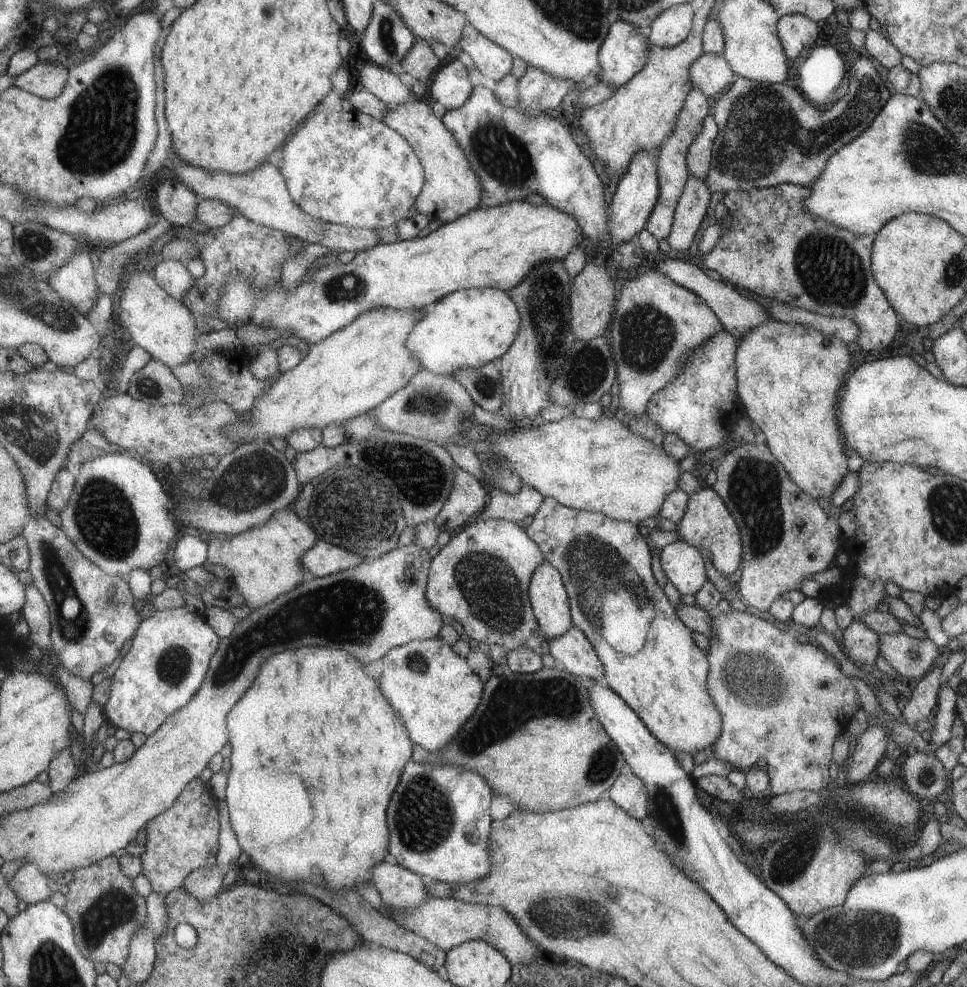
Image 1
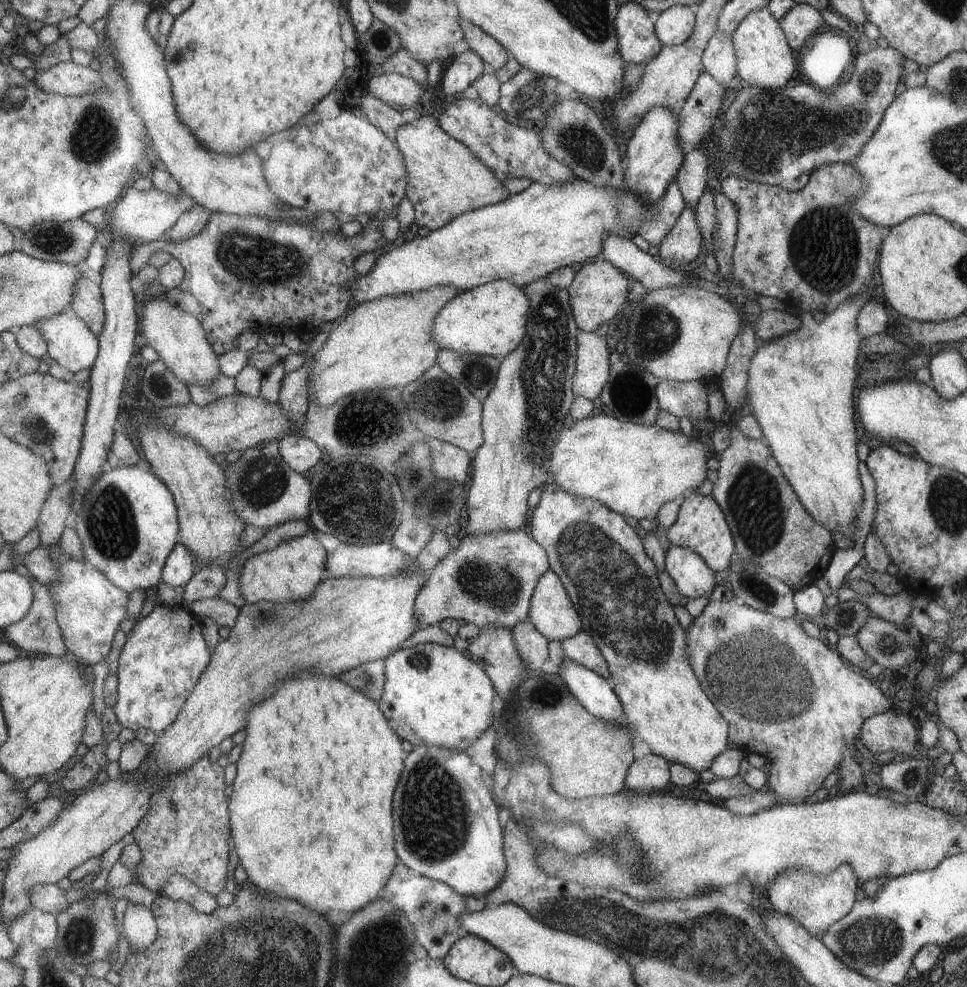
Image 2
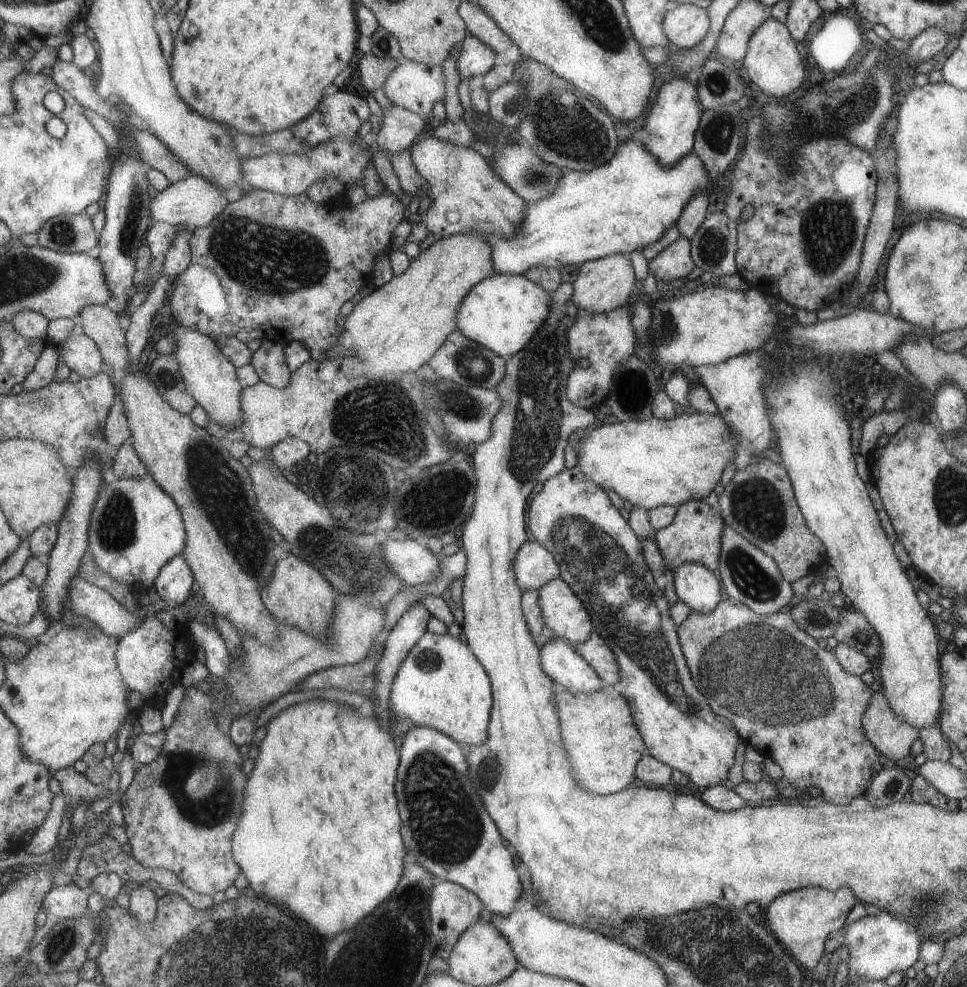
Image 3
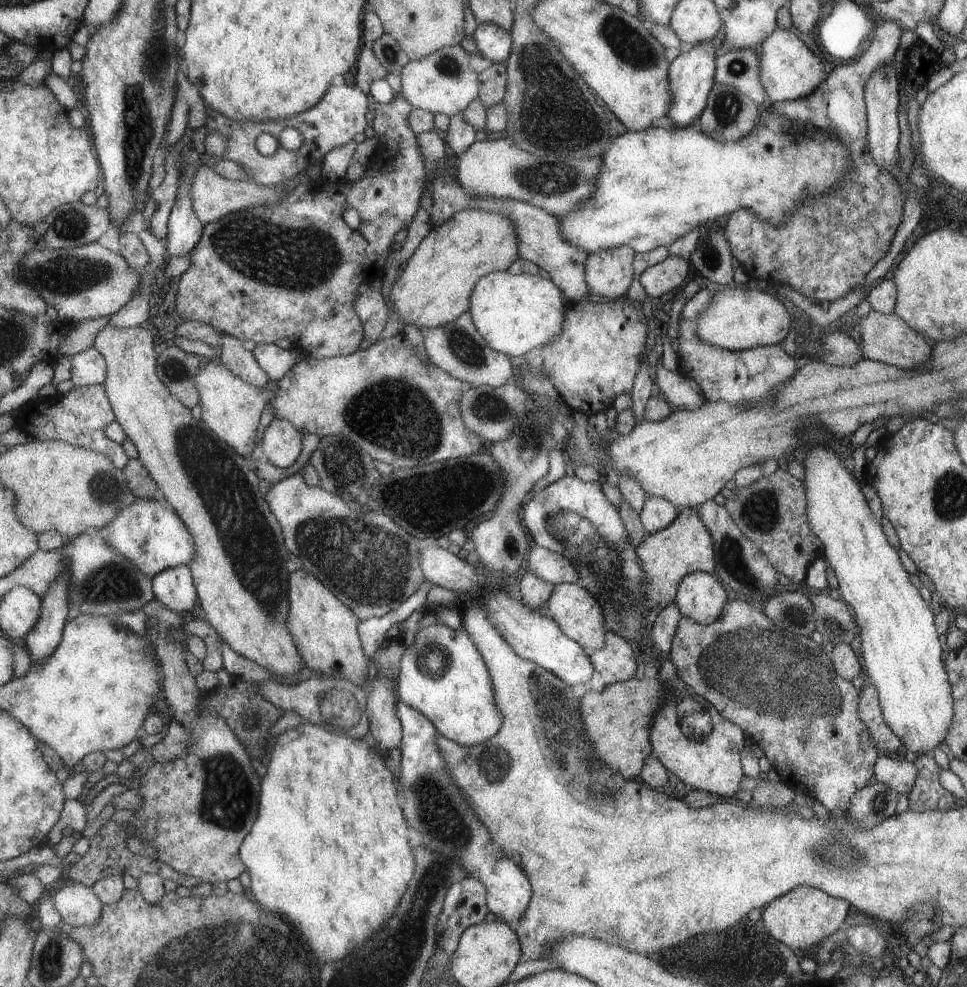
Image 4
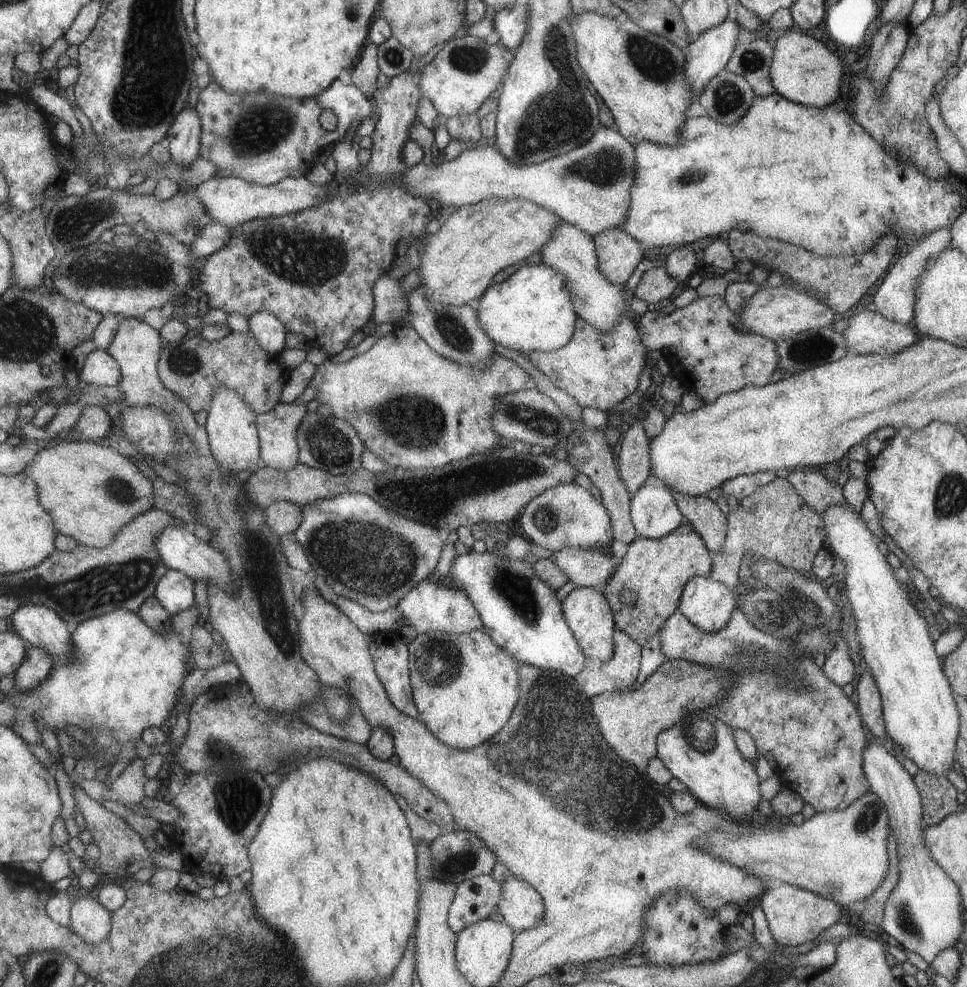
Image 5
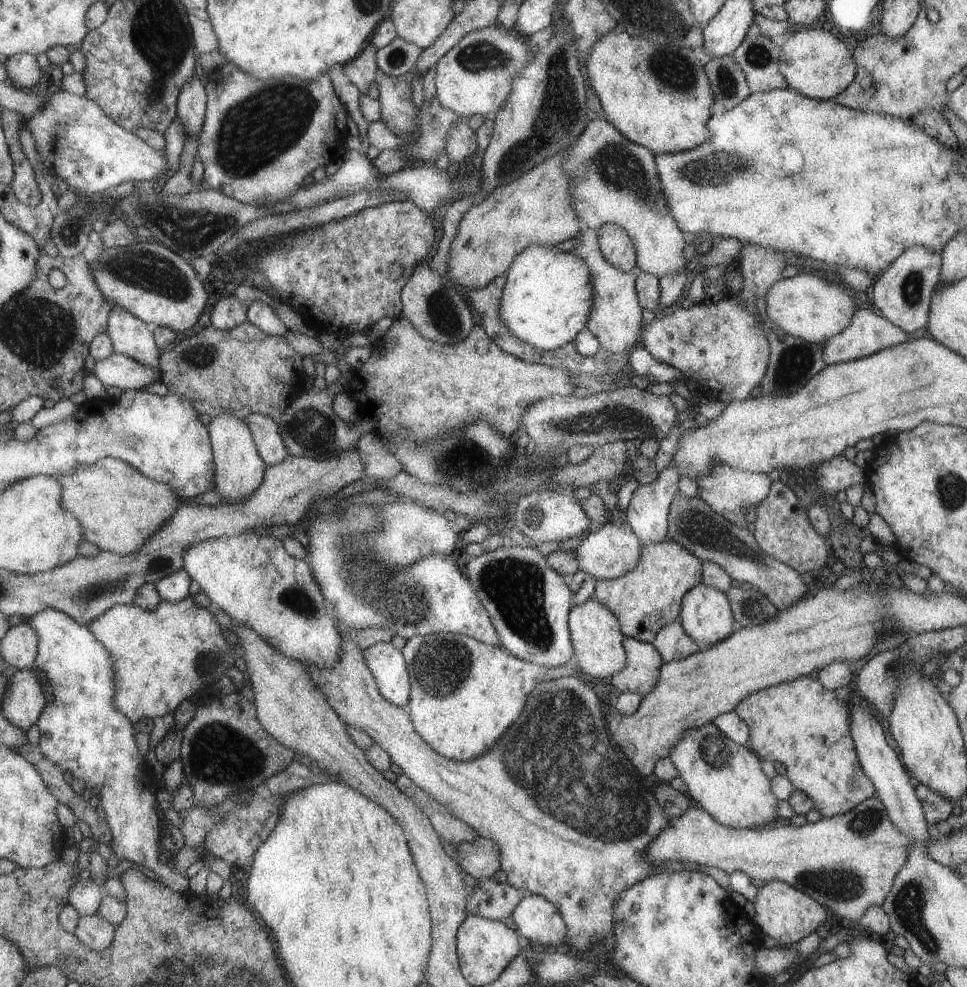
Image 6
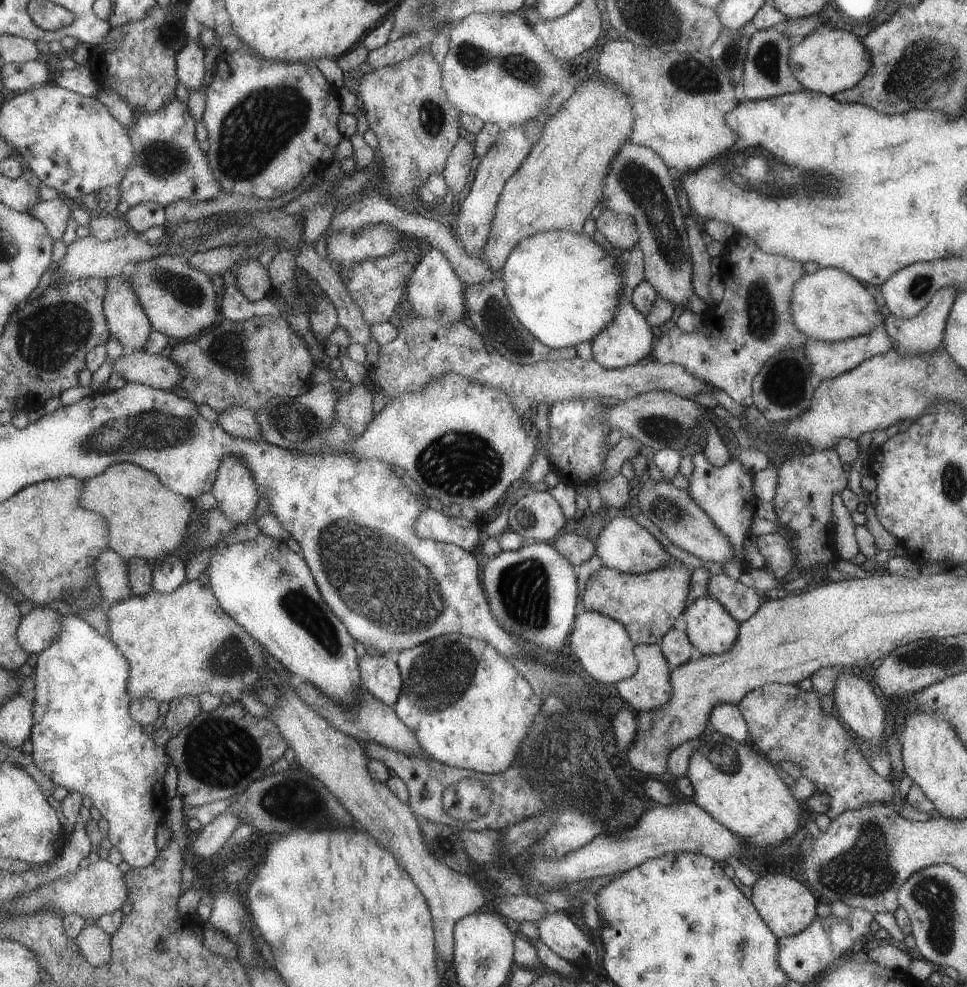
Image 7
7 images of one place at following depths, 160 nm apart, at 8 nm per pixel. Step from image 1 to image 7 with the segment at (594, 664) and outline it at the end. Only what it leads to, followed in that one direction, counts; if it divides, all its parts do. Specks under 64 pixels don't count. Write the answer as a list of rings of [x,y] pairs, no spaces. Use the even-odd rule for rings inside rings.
[[[634,644],[638,667],[630,678],[615,682],[620,698],[633,709],[654,710],[667,705],[673,688],[670,686],[670,668],[657,644]]]

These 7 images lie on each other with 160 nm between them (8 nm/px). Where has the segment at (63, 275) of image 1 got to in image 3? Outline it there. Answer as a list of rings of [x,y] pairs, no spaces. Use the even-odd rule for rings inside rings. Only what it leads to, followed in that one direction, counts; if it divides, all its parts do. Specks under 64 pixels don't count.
[[[107,305],[86,306],[80,314],[79,328],[95,339],[102,350],[104,363],[109,368],[107,374],[114,382],[116,392],[120,393],[126,410],[130,445],[150,477],[174,499],[181,511],[186,529],[186,544],[181,553],[200,588],[202,600],[217,620],[228,619],[238,635],[247,634],[267,645],[274,643],[278,637],[278,626],[262,602],[262,590],[271,582],[278,560],[273,556],[275,543],[269,535],[272,528],[259,510],[247,468],[229,455],[230,442],[227,439],[212,437],[205,428],[195,425],[188,414],[176,411],[159,394],[154,383],[136,369],[127,350],[126,329],[119,313],[115,314]]]

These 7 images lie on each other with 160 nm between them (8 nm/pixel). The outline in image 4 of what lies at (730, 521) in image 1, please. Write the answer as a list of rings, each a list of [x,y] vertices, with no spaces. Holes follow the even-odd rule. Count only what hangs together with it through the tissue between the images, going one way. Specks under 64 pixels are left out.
[[[694,507],[683,508],[665,529],[643,537],[637,548],[637,556],[638,562],[642,564],[642,570],[645,571],[645,577],[642,578],[642,593],[646,596],[644,609],[648,610],[653,606],[663,608],[673,603],[677,596],[678,582],[686,574],[693,571],[711,574],[717,568],[711,534]]]

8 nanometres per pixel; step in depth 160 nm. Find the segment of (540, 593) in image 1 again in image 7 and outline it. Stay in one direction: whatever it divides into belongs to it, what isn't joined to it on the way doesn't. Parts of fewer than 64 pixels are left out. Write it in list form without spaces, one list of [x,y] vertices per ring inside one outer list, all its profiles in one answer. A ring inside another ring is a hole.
[[[583,609],[575,616],[574,629],[571,630],[569,638],[569,649],[584,672],[598,683],[615,685],[615,682],[630,678],[638,667],[633,652],[634,644],[631,643],[622,624],[593,610]]]

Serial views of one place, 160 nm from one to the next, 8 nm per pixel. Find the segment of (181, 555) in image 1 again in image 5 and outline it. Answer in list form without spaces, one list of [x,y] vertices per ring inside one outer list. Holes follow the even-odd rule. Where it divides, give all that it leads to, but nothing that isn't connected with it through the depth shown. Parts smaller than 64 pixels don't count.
[[[168,569],[163,577],[159,578],[155,598],[170,616],[195,604],[193,581],[189,576],[173,569]]]

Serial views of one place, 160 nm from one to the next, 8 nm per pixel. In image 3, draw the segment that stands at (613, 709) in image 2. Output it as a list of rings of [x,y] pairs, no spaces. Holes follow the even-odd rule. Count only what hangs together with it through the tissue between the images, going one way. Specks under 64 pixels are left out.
[[[559,637],[547,639],[538,647],[538,658],[542,669],[554,682],[567,688],[571,694],[589,694],[602,690],[603,682],[593,672],[594,667],[582,657],[577,656]]]

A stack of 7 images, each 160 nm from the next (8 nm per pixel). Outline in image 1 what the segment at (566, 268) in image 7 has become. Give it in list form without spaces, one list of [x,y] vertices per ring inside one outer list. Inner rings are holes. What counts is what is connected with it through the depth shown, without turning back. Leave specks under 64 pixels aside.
[[[489,287],[459,289],[440,298],[425,309],[423,318],[410,330],[405,346],[420,366],[436,375],[451,375],[454,370],[477,368],[499,359],[517,336],[520,316],[506,291]]]

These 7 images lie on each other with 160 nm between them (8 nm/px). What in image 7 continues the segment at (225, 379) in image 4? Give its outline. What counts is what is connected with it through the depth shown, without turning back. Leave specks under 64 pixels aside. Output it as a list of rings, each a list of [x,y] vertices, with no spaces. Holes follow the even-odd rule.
[[[227,454],[218,469],[218,479],[211,495],[217,507],[232,522],[245,525],[254,517],[257,506],[257,484],[247,462],[239,454]]]

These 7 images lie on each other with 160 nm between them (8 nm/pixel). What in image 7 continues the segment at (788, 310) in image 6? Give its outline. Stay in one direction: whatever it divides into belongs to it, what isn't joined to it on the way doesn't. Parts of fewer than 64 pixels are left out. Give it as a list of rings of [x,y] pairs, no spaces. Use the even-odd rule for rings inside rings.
[[[819,268],[813,274],[804,274],[794,283],[790,299],[791,318],[799,334],[809,340],[827,342],[843,341],[845,338],[869,334],[881,319],[881,310],[873,302],[873,296],[839,268]]]

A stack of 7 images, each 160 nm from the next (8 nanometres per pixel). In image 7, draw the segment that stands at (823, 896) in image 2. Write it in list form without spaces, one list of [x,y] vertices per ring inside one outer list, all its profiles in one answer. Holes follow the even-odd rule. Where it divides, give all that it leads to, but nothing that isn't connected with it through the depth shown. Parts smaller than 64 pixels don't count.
[[[762,874],[751,886],[751,903],[761,916],[763,923],[777,937],[791,937],[799,934],[815,920],[817,902],[811,892],[785,874]]]

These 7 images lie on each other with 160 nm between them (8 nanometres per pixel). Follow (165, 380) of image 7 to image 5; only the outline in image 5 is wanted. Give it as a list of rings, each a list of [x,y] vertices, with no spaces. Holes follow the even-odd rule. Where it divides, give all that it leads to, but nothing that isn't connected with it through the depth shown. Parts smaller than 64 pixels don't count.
[[[97,348],[87,355],[78,375],[79,380],[84,384],[117,387],[122,378],[122,371],[119,368],[119,362],[109,352],[103,348]]]

